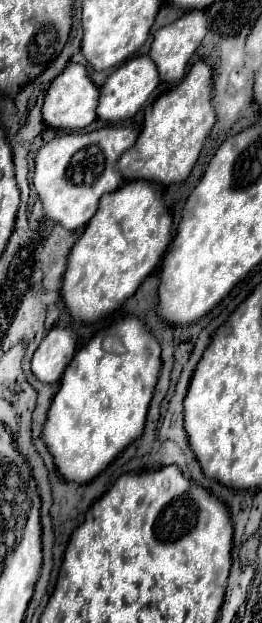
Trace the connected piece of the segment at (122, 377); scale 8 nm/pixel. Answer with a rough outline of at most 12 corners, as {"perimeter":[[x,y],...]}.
{"perimeter":[[124,317],[76,352],[42,439],[90,483],[142,437],[160,343]]}

